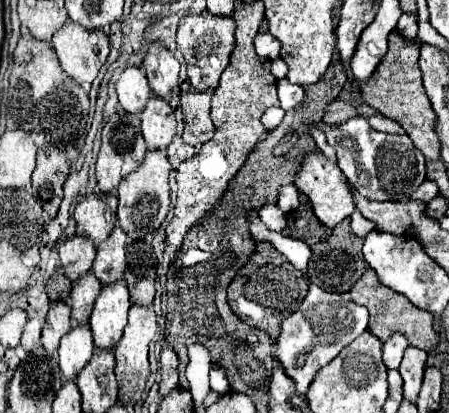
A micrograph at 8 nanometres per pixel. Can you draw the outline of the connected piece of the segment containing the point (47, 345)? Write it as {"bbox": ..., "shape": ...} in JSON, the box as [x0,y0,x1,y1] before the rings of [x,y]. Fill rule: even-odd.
{"bbox":[42,302,72,356],"shape":[[[66,302],[50,304],[50,312],[46,316],[46,326],[42,330],[42,346],[48,356],[56,356],[60,338],[72,330],[70,324],[70,306]]]}

